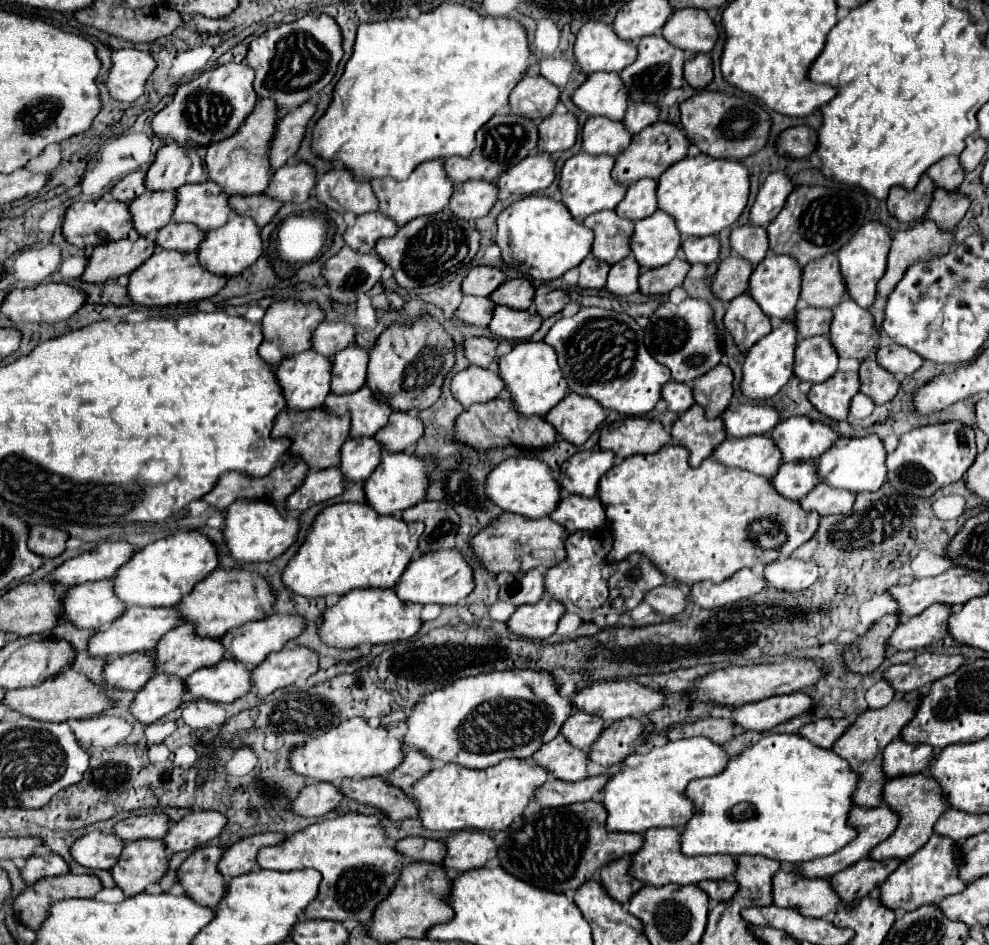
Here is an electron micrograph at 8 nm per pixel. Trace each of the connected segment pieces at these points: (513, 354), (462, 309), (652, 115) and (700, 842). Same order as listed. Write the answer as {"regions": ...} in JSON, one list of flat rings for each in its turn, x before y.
{"regions":[[[519,342,513,350,499,358,499,378,505,382,505,390,509,392,511,402,515,404,515,412,523,418,545,416,553,406,557,406,567,390,565,378,561,376,561,368,557,364,557,354,545,342]],[[463,296,461,306,455,310,455,318,463,324,471,326,487,326,491,316,493,316,495,304,489,298,479,298,479,296]],[[629,104,627,114,623,118,623,126,629,134,639,134,645,126,653,124,657,120,657,106,655,104]],[[769,734,755,746,747,748,739,758,729,760,725,772,689,784,689,794,695,798,697,812,683,828,681,850,687,856,762,855,789,864,829,856,857,838,857,828,849,824,853,792,859,784,857,776,859,774,849,766,849,762,833,750,817,748,799,734]]]}

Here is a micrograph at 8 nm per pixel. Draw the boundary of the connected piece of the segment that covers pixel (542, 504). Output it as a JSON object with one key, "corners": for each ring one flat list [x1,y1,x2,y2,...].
{"corners":[[519,456,519,458,509,458,497,464,487,474,485,494,503,512,521,514,525,518,543,518,543,516,549,516,549,512,553,512,553,508,557,506,557,500,561,498,561,488,551,468,545,462,537,458]]}

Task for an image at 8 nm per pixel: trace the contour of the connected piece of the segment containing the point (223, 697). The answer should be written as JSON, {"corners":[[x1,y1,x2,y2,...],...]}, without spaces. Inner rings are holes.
{"corners":[[223,658,215,666,201,668,185,678,185,694,213,702,233,702,251,690,251,668]]}

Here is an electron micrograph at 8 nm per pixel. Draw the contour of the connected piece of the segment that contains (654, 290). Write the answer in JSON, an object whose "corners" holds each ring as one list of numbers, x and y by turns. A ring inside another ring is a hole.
{"corners":[[673,258,671,264,665,264,665,266,653,268,653,270,645,270,639,276,639,292,645,296,667,294,673,288,683,284,689,268,691,268,689,262,685,262,681,258]]}

